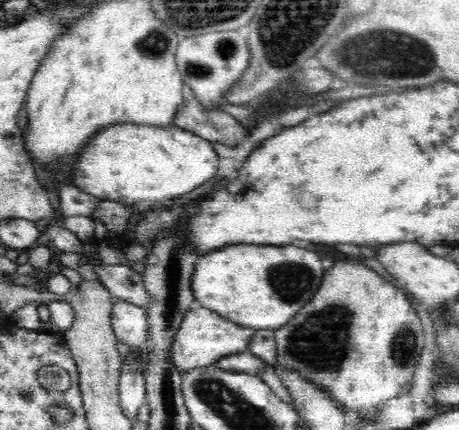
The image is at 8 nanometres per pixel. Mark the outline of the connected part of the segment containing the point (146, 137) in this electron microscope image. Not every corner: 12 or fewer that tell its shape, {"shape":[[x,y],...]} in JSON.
{"shape":[[108,123],[72,184],[162,203],[218,175],[212,143],[172,124]]}

